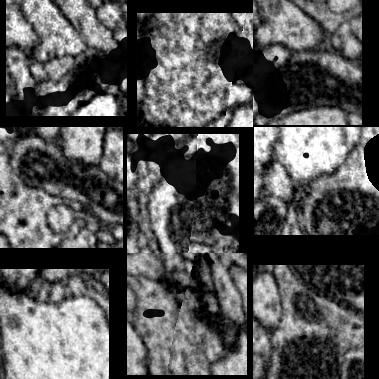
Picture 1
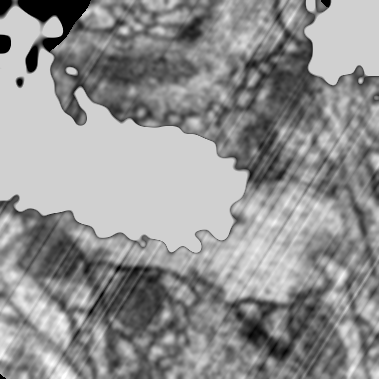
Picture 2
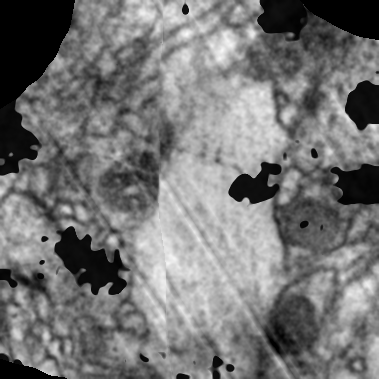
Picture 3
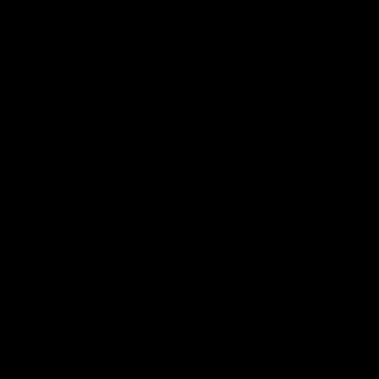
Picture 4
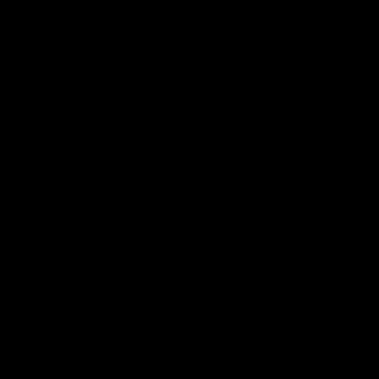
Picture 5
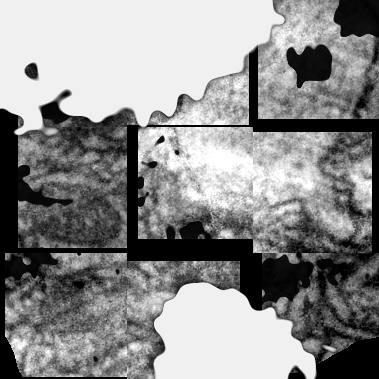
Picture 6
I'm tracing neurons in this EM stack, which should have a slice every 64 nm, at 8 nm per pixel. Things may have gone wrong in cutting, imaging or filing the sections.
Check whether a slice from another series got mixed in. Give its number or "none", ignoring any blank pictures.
1

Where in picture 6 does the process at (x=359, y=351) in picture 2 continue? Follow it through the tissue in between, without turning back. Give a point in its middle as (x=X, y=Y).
(x=81, y=223)

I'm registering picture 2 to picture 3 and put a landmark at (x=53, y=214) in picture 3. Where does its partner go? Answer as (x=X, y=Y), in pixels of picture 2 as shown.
(x=252, y=67)

